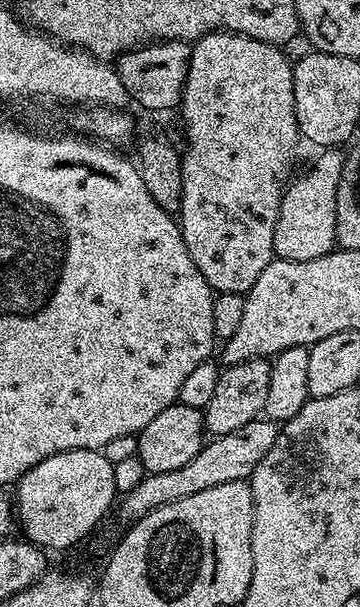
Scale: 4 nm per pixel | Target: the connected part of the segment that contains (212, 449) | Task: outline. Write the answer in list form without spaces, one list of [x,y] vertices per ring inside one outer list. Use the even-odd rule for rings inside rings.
[[[259,416],[244,424],[244,428],[236,428],[233,432],[217,435],[210,440],[214,442],[207,441],[202,445],[200,452],[196,452],[196,456],[192,456],[192,460],[188,460],[184,468],[172,468],[172,472],[149,475],[144,480],[140,480],[136,488],[121,495],[116,506],[119,520],[126,522],[125,524],[133,524],[139,522],[151,510],[169,502],[184,500],[184,496],[196,496],[196,492],[216,488],[216,484],[232,484],[249,480],[256,464],[260,464],[260,460],[264,460],[264,456],[272,452],[272,444],[276,444],[279,429],[279,423],[273,422],[271,418]]]

